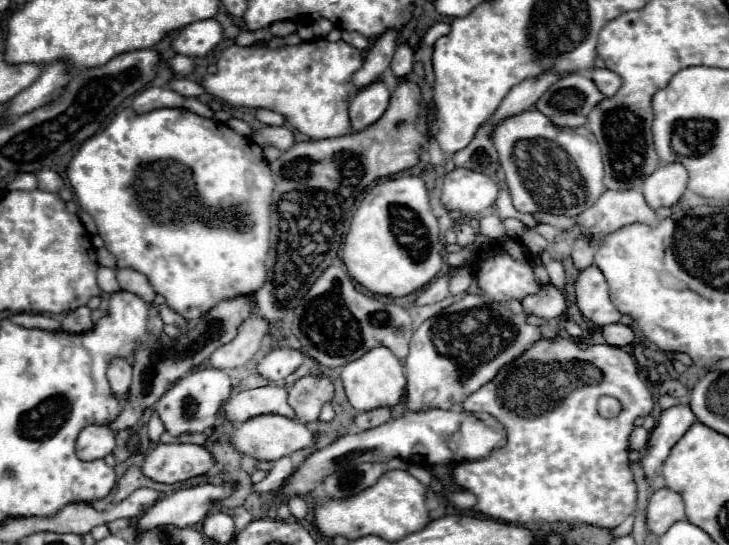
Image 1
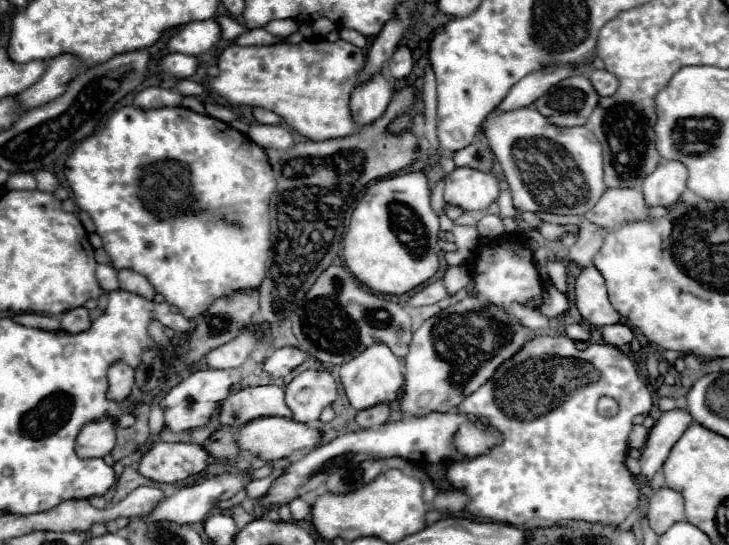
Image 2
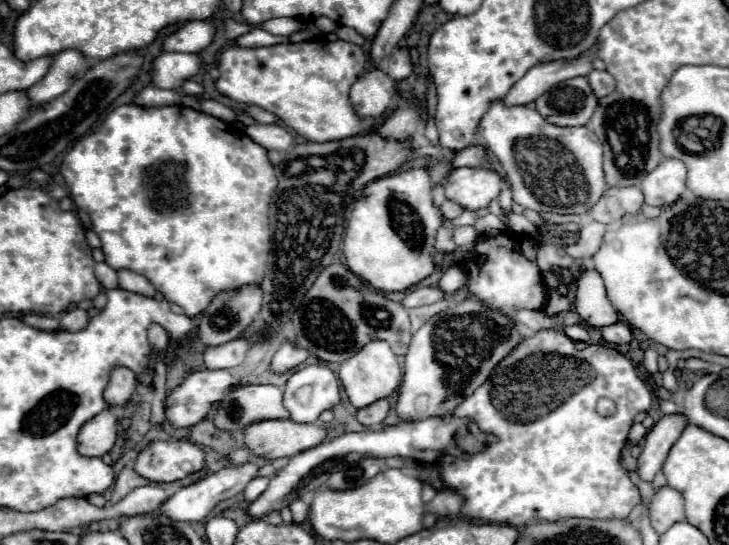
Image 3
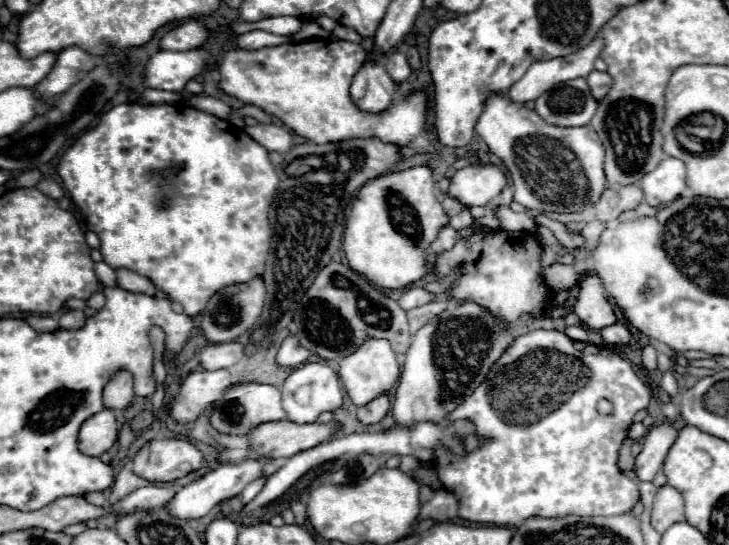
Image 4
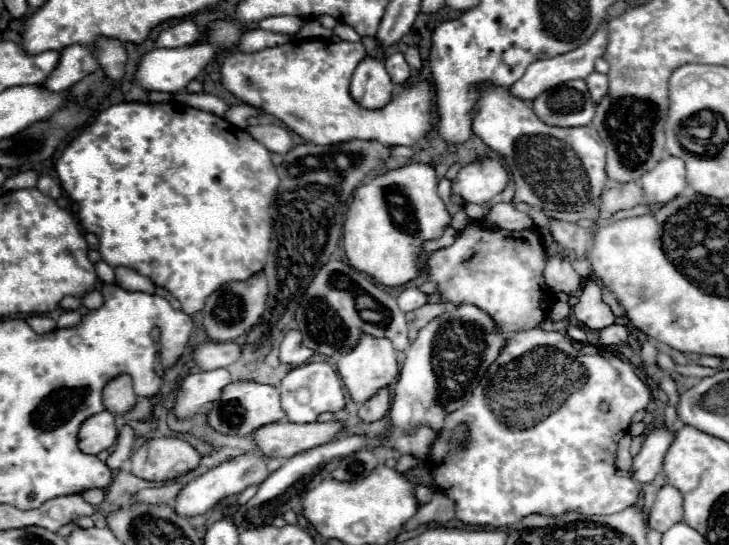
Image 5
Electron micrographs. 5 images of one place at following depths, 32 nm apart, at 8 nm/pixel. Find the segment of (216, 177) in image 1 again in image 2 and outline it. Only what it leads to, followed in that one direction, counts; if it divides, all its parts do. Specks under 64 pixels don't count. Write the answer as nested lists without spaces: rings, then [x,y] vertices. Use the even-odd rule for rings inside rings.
[[[134,106],[120,108],[110,116],[106,126],[100,132],[94,132],[88,136],[88,140],[82,140],[78,148],[72,152],[72,156],[66,160],[64,166],[66,180],[74,192],[76,204],[88,212],[96,224],[96,234],[104,242],[104,250],[114,262],[114,268],[130,268],[134,272],[140,272],[150,280],[154,290],[166,298],[170,306],[176,306],[182,316],[188,320],[204,314],[218,298],[230,296],[240,290],[258,290],[264,276],[266,276],[266,250],[268,250],[268,236],[270,236],[270,216],[268,216],[268,204],[270,196],[276,188],[276,180],[272,176],[272,168],[268,164],[268,158],[264,154],[264,148],[254,144],[246,134],[240,134],[230,124],[216,120],[212,116],[196,114],[188,108],[156,108],[156,110],[138,110]]]

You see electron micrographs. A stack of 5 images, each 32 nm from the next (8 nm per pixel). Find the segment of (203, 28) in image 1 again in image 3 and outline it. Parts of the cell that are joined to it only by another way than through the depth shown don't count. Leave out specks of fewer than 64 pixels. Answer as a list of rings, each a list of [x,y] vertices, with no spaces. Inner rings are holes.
[[[186,22],[176,34],[170,34],[164,40],[164,50],[168,52],[188,52],[188,54],[200,54],[206,50],[216,36],[216,26],[212,22]]]

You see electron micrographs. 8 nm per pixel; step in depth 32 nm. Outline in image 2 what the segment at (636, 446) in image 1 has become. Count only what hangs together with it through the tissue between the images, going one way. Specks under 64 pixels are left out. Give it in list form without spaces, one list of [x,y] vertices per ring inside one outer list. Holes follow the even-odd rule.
[[[635,425],[629,435],[630,448],[641,449],[646,442],[649,431],[643,425]]]

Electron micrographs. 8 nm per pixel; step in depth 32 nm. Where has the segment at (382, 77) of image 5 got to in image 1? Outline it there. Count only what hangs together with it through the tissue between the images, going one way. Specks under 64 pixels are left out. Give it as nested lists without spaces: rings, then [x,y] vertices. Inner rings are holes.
[[[374,82],[368,88],[356,92],[350,100],[348,114],[350,114],[350,124],[354,132],[360,132],[380,120],[380,116],[386,112],[390,102],[390,92],[384,86],[384,82]]]

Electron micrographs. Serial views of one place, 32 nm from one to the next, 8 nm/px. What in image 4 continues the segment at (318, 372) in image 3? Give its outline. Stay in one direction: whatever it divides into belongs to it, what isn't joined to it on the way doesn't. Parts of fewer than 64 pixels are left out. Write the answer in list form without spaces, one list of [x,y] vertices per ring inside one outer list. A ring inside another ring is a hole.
[[[312,362],[296,368],[282,386],[282,406],[288,412],[288,420],[292,422],[316,422],[324,410],[332,412],[342,406],[342,388],[338,374],[326,362]]]

